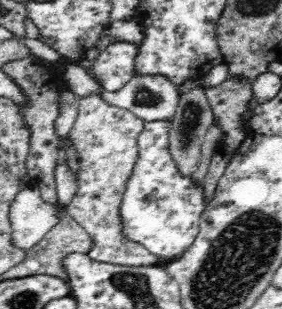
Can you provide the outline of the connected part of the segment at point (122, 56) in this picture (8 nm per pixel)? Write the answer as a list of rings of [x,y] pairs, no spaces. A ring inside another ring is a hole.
[[[113,41],[102,53],[98,53],[93,61],[81,58],[77,64],[85,70],[89,68],[102,88],[116,92],[124,88],[131,79],[138,50],[135,44]]]

